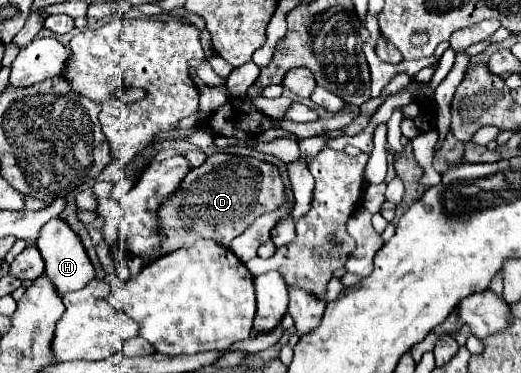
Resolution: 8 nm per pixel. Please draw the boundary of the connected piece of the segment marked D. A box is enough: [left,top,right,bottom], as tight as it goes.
[159,153,285,251]

